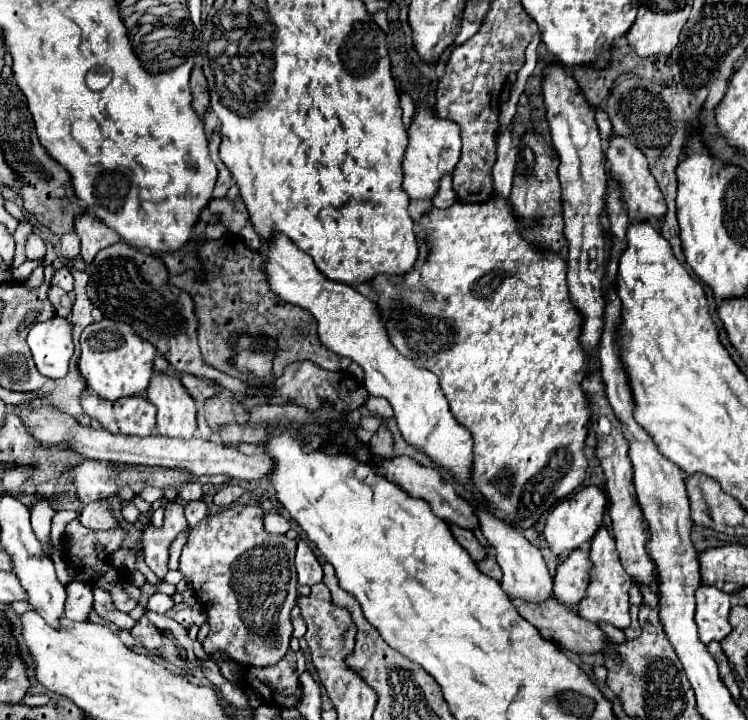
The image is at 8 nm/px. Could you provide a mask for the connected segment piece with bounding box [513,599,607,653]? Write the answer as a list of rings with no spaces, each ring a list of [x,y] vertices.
[[[513,599],[513,605],[529,623],[533,623],[539,629],[539,633],[547,641],[553,641],[561,649],[573,653],[603,653],[607,647],[607,637],[595,623],[585,623],[585,619],[581,619],[571,609],[565,609],[555,599],[547,599],[545,603],[521,603],[521,599]]]

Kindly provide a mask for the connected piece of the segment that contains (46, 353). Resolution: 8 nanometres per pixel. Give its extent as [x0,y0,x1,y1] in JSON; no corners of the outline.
[27,315,73,379]

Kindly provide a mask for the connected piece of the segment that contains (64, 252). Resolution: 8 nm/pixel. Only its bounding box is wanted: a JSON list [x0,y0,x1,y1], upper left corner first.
[61,233,79,259]

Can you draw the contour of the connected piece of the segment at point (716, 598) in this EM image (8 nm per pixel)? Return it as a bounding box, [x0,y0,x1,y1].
[695,585,731,645]

